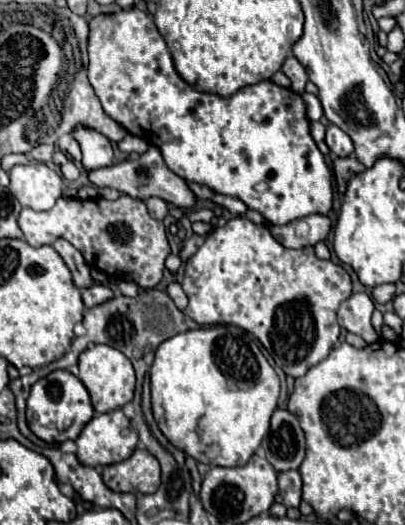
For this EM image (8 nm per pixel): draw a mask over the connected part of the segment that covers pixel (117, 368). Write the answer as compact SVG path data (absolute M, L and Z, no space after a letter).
M89 345L79 355L79 379L87 387L95 411L115 411L133 399L135 371L131 361L111 345Z

